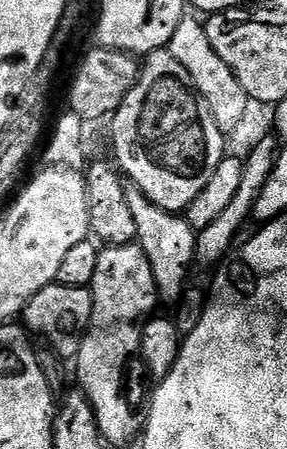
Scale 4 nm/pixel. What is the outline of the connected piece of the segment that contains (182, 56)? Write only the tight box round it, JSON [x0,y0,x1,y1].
[170,17,250,133]

